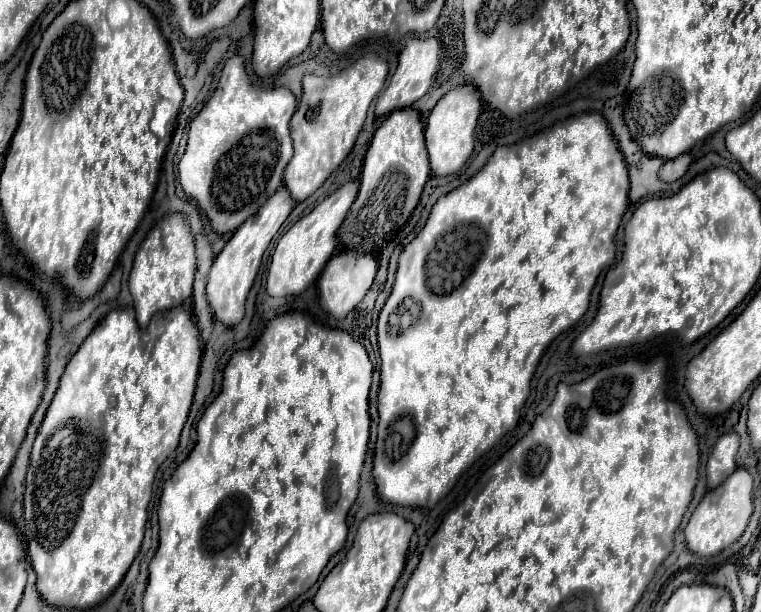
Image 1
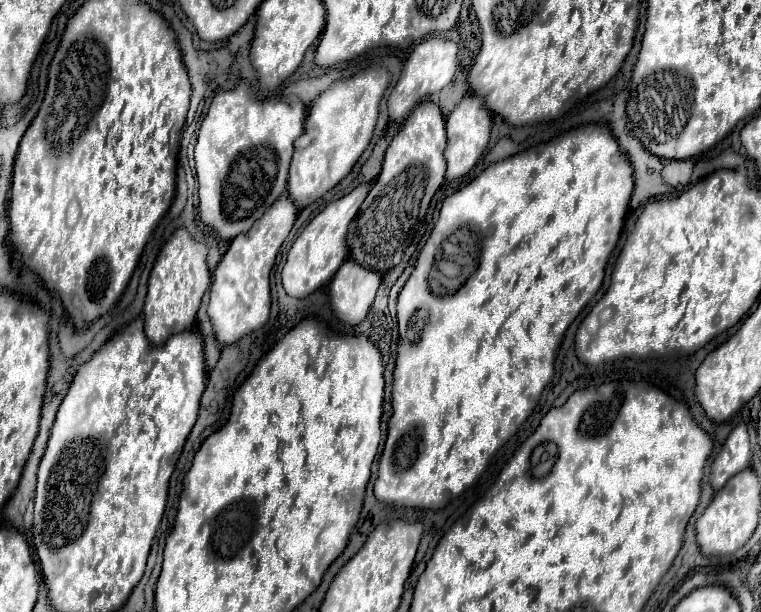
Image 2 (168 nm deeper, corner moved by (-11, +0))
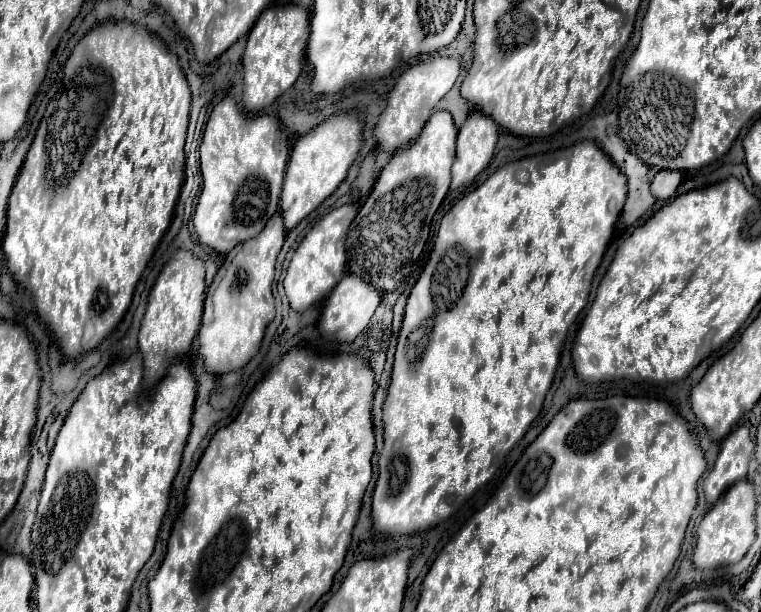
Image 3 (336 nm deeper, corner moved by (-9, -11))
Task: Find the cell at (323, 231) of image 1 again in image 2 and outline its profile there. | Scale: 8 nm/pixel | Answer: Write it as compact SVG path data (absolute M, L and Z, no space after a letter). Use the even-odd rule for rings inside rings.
M360 184L346 196L342 196L336 202L330 202L318 216L314 216L308 226L300 232L298 240L292 244L284 270L282 270L282 286L288 296L292 298L304 298L318 290L320 286L326 286L340 264L344 264L348 248L346 248L346 232L348 224L360 210L360 204L364 202L366 194L370 192L370 184Z

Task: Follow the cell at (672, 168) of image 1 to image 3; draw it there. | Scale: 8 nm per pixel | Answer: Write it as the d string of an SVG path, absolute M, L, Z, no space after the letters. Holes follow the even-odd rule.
M658 171L650 185L650 191L656 199L670 199L676 193L680 181L682 181L680 171Z

